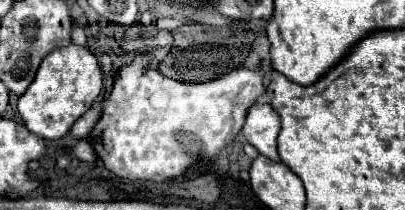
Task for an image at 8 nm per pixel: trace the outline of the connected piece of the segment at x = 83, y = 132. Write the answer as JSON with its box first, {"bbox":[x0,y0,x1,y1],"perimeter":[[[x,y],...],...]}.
{"bbox":[70,102,102,138],"perimeter":[[[96,102],[96,104],[92,104],[92,108],[72,126],[72,132],[70,132],[70,136],[72,138],[86,138],[88,134],[90,134],[90,130],[94,128],[94,124],[96,124],[96,120],[100,118],[100,112],[102,112],[102,104],[100,102]]]}

